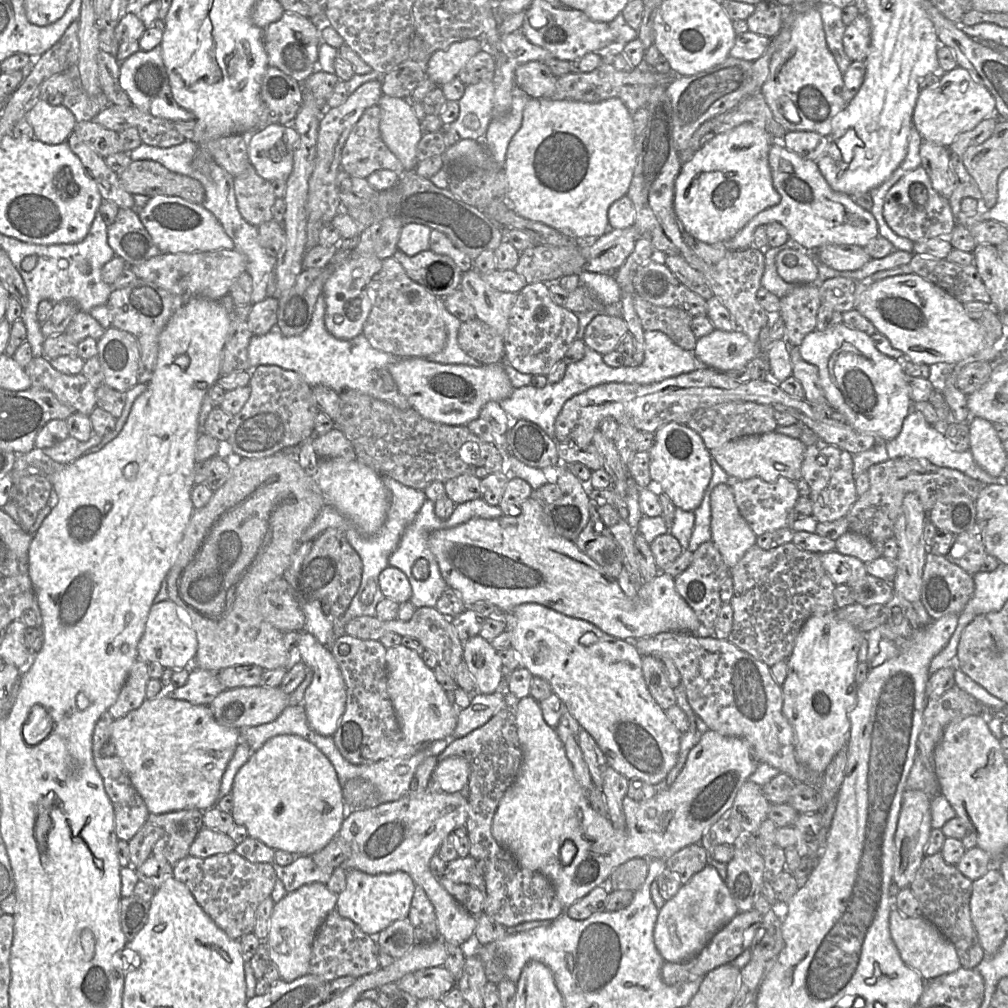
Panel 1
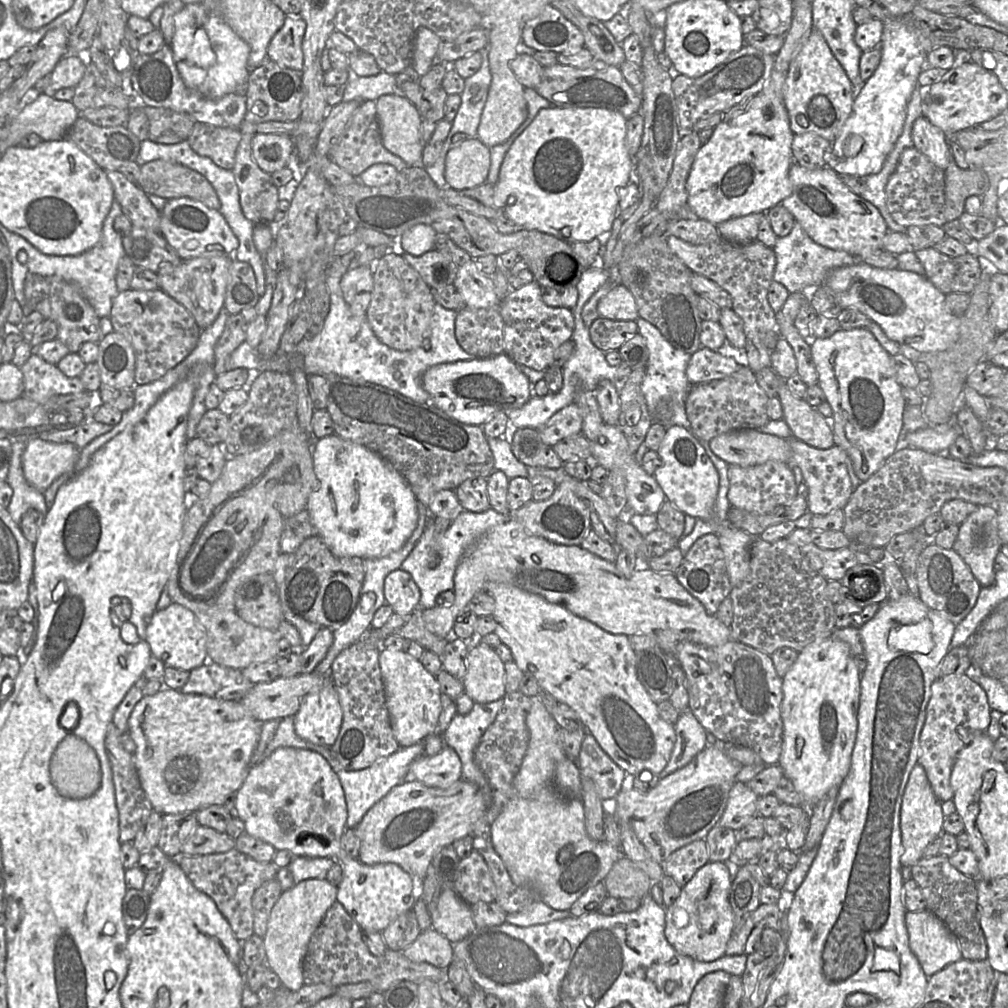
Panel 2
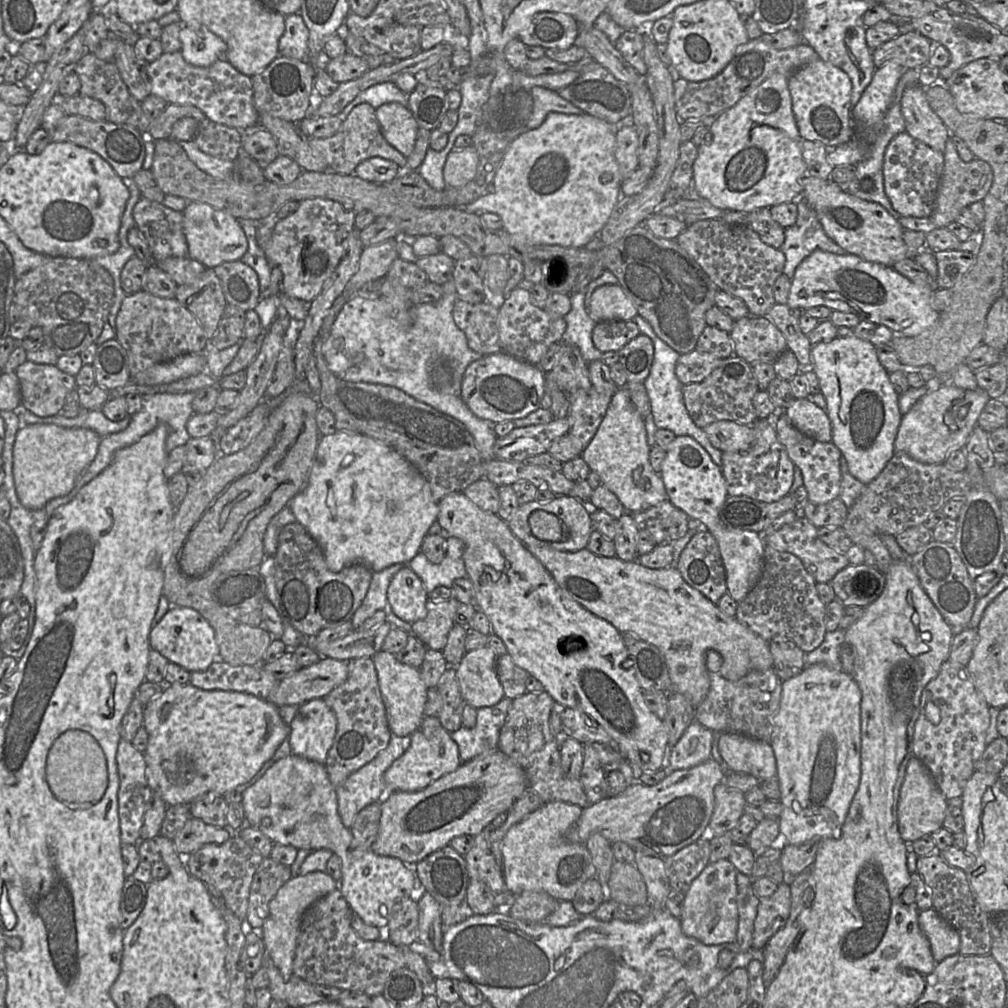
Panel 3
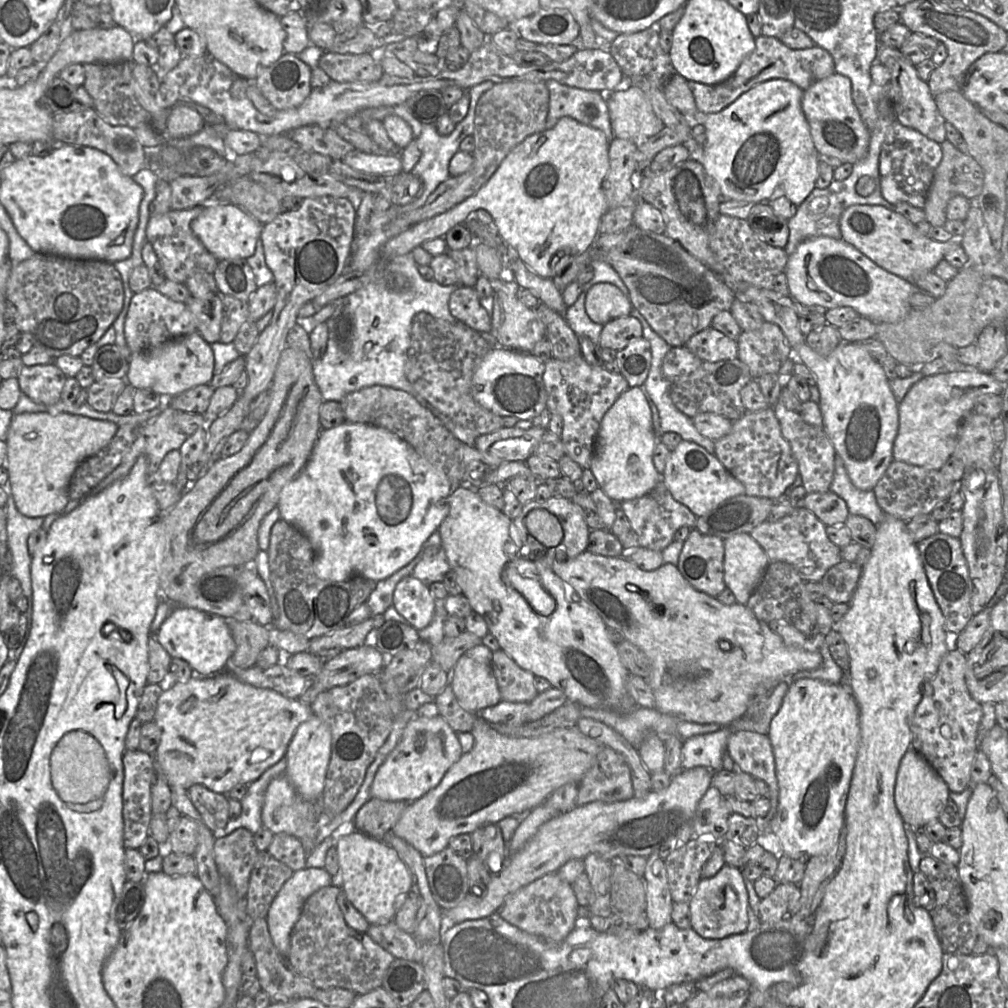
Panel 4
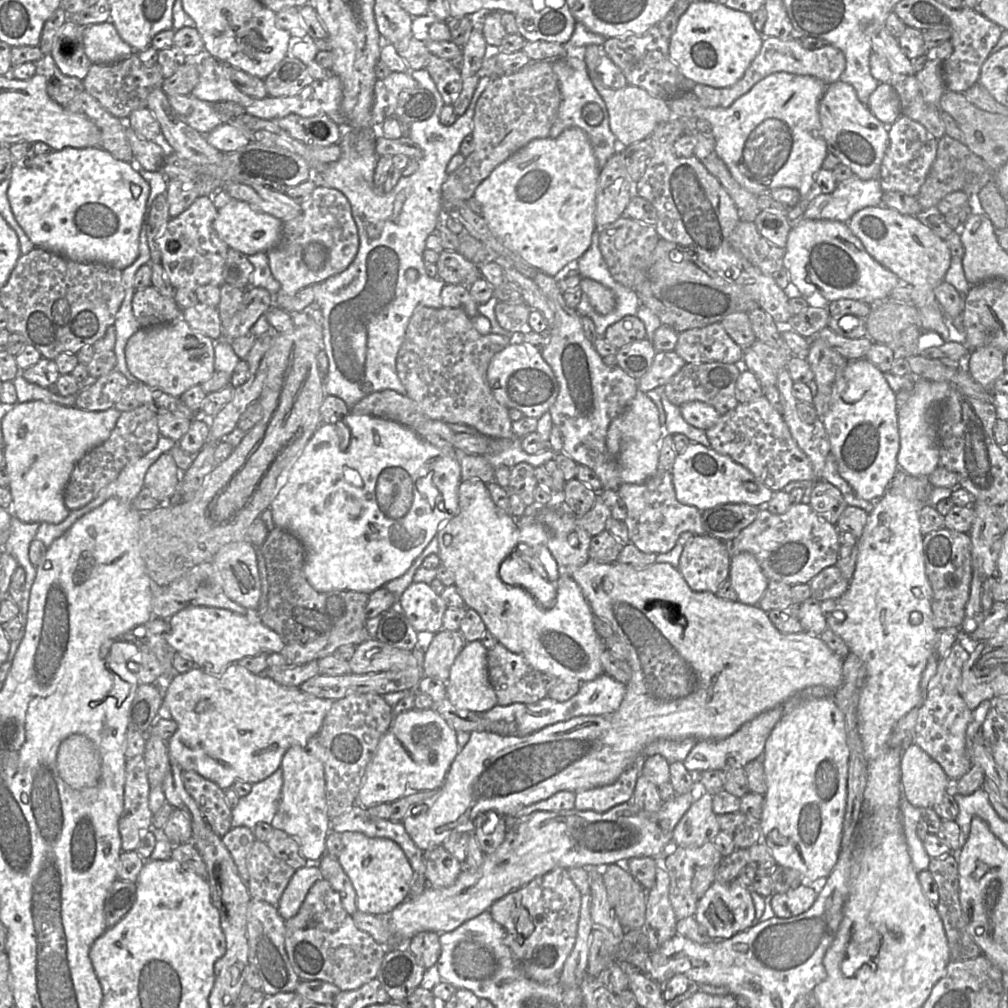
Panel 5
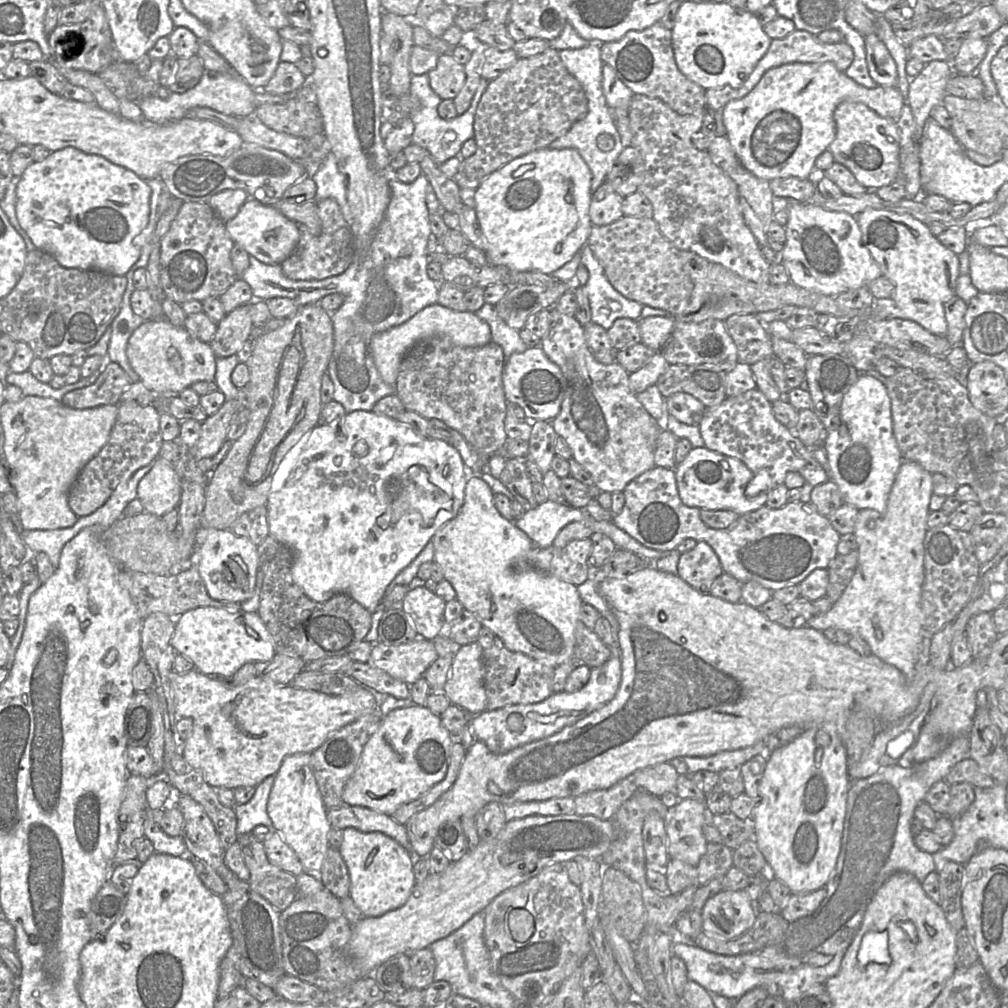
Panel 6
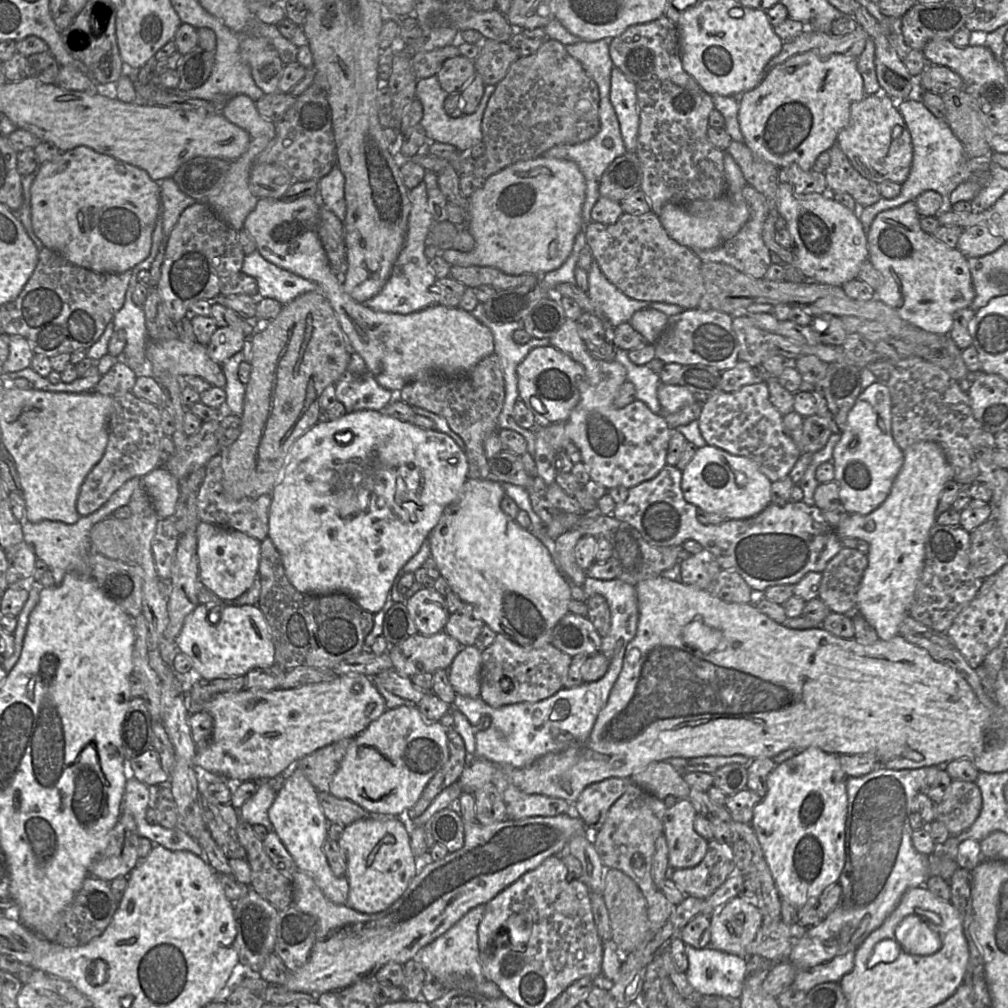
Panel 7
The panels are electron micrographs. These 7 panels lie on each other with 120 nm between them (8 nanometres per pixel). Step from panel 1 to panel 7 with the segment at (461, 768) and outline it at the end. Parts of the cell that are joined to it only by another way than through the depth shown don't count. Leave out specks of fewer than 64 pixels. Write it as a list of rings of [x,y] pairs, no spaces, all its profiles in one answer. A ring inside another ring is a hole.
[[[417,705],[387,709],[363,732],[351,739],[331,781],[330,793],[337,798],[358,804],[369,815],[405,817],[406,812],[417,803],[427,784],[444,766],[448,757],[447,730],[439,721],[426,721]]]

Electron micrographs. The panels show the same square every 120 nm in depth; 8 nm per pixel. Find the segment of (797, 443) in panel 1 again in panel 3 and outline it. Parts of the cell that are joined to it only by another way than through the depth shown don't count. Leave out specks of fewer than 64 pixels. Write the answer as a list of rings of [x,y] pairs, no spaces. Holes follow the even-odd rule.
[[[723,420],[702,429],[711,444],[721,452],[744,452],[754,444],[753,425]]]

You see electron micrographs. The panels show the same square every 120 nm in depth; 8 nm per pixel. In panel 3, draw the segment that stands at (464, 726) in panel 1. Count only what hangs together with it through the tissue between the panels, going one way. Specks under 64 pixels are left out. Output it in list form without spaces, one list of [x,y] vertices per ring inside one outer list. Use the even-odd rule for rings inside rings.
[[[506,696],[496,705],[477,709],[477,722],[473,728],[461,726],[451,733],[458,744],[461,763],[493,750],[498,750],[500,730],[505,723],[513,699]]]

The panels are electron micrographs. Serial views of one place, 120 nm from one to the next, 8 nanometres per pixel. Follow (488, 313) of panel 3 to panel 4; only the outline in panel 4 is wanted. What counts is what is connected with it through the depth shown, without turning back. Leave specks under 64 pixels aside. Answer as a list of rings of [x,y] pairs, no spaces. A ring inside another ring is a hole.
[[[459,285],[449,298],[450,314],[479,333],[492,331],[492,319],[480,305],[474,287]]]

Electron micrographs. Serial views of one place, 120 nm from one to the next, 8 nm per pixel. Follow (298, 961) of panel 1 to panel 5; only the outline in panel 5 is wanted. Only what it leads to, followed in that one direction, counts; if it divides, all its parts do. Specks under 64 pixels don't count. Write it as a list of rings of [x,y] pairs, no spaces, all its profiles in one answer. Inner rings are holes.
[[[307,860],[305,867],[295,870],[277,905],[277,910],[285,921],[298,913],[309,889],[321,879],[323,876],[320,869],[307,866]]]

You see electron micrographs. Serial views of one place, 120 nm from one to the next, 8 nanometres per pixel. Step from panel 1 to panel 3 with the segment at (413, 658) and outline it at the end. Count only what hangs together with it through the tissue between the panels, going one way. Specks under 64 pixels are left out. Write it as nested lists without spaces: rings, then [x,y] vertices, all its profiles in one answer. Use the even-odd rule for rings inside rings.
[[[383,650],[373,656],[373,661],[391,733],[401,737],[411,735],[420,728],[425,716],[428,687],[421,678],[420,669],[399,662],[394,654]]]

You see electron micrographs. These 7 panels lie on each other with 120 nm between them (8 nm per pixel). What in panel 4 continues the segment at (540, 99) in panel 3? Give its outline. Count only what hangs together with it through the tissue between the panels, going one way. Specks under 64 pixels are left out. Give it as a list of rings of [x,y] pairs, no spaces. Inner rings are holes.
[[[553,79],[545,82],[550,96],[546,130],[552,129],[562,117],[570,117],[603,131],[609,143],[613,141],[615,135],[604,93],[571,87]],[[590,106],[598,109],[598,114],[594,118],[590,118],[586,113],[586,109]]]

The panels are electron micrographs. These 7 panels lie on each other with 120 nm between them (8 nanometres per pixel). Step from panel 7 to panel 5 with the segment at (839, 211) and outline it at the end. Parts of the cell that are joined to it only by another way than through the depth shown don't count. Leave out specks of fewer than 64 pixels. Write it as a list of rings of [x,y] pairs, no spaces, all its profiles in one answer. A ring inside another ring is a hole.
[[[801,219],[792,225],[784,250],[783,267],[788,271],[789,283],[791,282],[804,298],[818,293],[829,302],[848,298],[876,305],[889,299],[892,290],[904,282],[895,273],[877,262],[844,222]]]

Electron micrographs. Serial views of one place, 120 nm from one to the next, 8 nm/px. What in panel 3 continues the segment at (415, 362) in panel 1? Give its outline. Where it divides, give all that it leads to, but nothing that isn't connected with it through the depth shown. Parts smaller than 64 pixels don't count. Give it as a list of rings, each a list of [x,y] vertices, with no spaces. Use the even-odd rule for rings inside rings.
[[[500,351],[472,362],[463,376],[461,398],[479,419],[498,423],[524,418],[541,408],[545,394],[545,372],[533,365]]]

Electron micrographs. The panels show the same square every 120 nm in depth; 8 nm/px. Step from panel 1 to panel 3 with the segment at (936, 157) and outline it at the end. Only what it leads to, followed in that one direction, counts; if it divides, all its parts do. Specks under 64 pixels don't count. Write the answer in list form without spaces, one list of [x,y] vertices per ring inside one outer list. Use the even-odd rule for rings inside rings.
[[[915,85],[905,88],[901,97],[901,112],[905,131],[911,137],[944,153],[949,130],[931,109],[924,87]]]

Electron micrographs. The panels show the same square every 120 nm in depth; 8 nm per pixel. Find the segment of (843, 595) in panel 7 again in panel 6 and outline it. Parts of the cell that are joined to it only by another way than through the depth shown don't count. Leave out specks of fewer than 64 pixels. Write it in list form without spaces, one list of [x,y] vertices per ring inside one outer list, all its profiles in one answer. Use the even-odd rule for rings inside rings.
[[[851,550],[846,555],[837,554],[829,563],[827,568],[829,583],[826,597],[828,597],[832,603],[835,603],[840,598],[851,581],[858,565],[858,558],[858,551]]]

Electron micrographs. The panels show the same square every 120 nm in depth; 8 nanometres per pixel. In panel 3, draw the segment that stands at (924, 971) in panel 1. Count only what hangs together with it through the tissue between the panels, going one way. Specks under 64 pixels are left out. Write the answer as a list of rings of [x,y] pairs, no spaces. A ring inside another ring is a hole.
[[[934,908],[919,912],[918,924],[930,943],[936,963],[959,953],[960,935]]]

